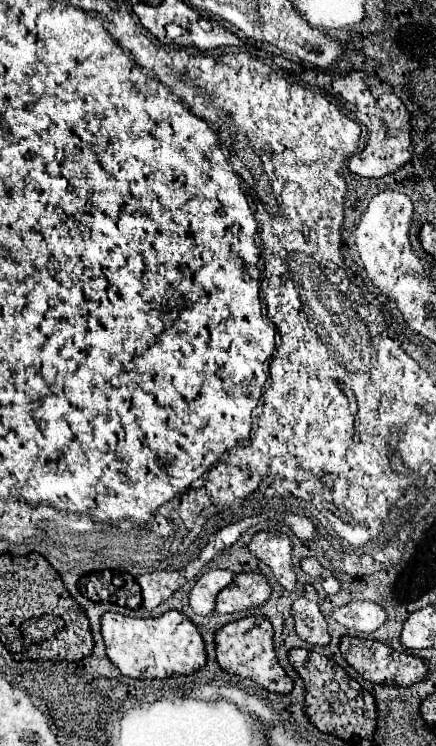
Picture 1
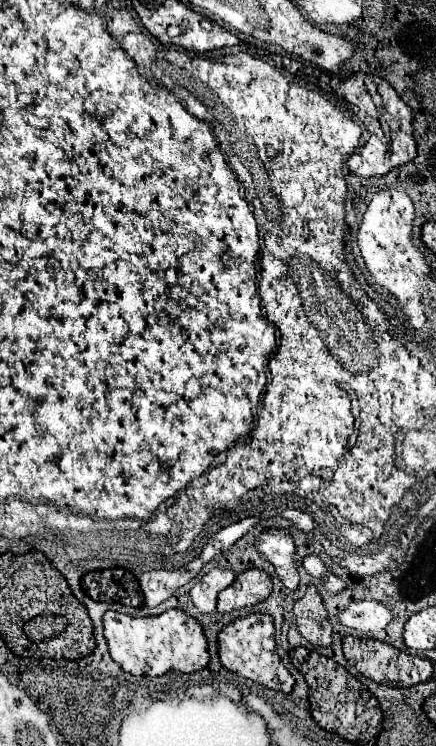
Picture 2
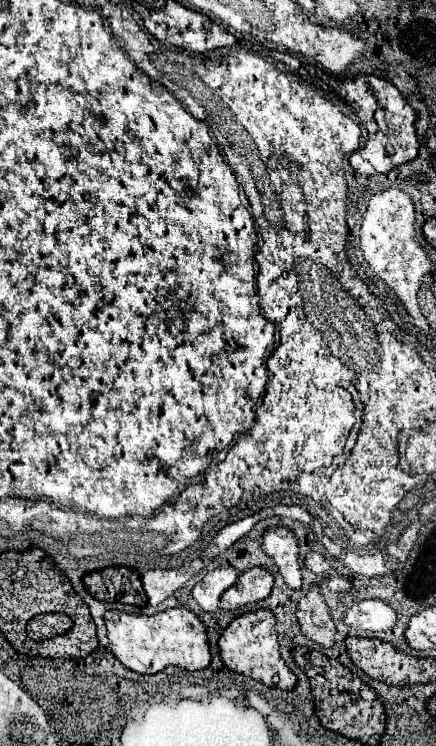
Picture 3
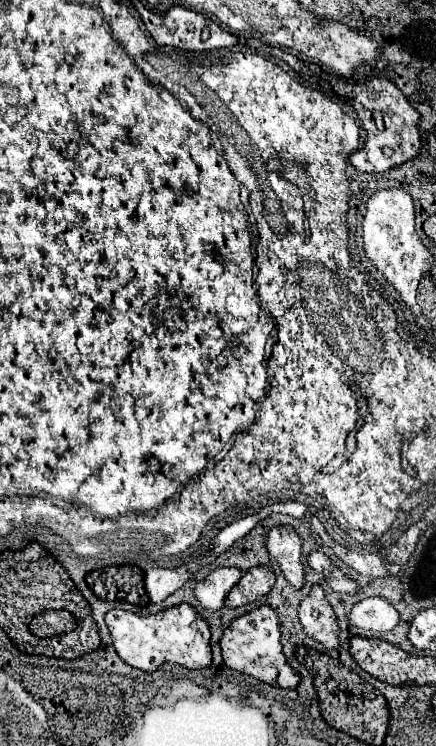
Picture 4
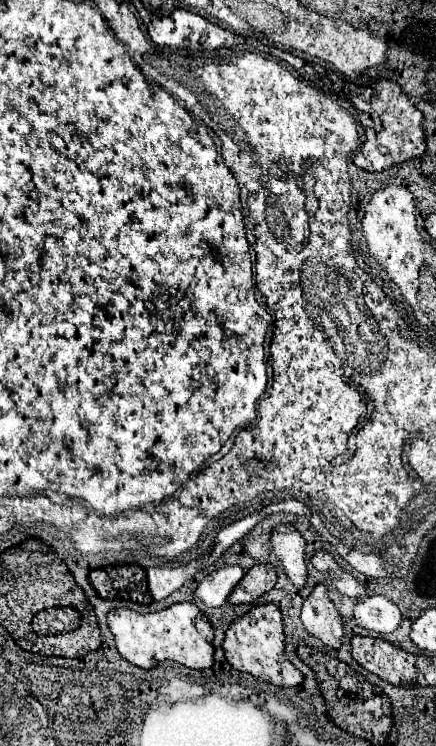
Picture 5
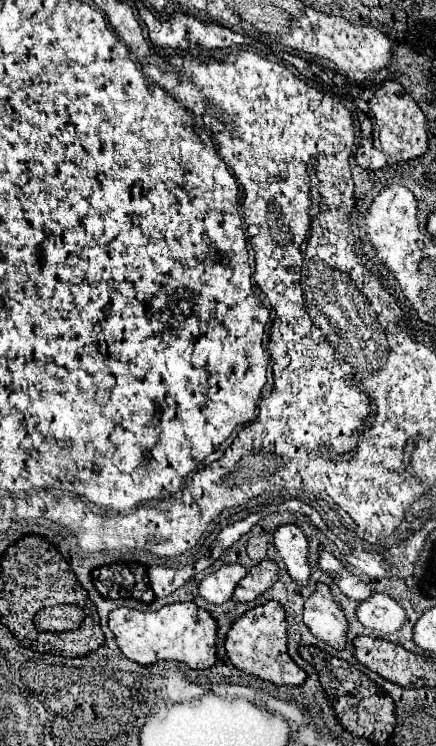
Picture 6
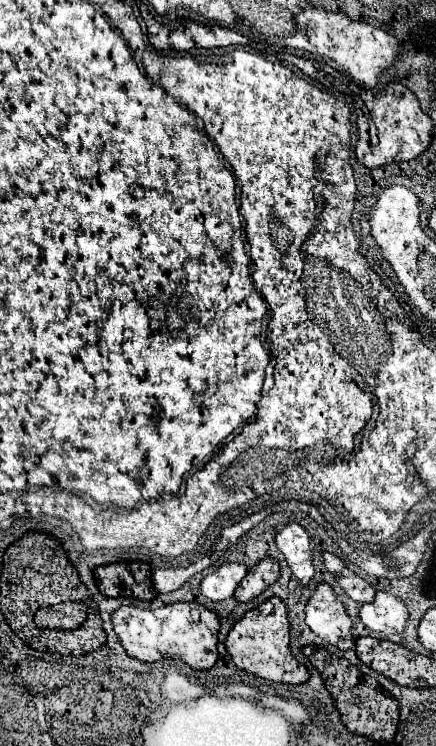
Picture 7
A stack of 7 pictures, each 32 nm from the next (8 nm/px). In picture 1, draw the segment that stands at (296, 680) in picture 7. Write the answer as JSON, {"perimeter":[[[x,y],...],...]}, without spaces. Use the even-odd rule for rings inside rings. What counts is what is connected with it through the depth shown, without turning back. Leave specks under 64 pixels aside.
{"perimeter":[[[246,616],[242,620],[230,622],[216,632],[216,656],[218,664],[232,674],[250,678],[264,686],[266,690],[288,694],[294,686],[292,678],[284,672],[280,662],[276,660],[274,642],[272,642],[272,624],[264,616]]]}

